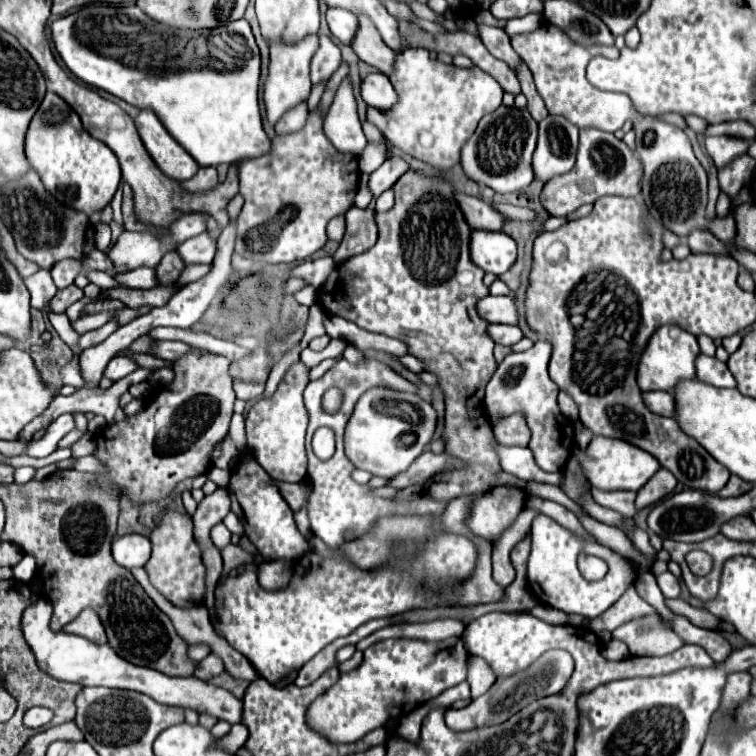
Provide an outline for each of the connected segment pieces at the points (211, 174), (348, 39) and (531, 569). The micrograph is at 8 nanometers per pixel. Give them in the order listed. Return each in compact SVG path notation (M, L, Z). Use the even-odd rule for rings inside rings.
M202 167L192 179L182 181L180 183L186 191L190 193L202 193L202 191L210 191L218 185L218 173L214 167Z
M328 9L326 21L328 21L332 35L336 39L340 39L340 43L352 45L352 41L354 41L352 37L356 37L356 31L360 29L356 15L348 13L346 9Z
M538 515L532 523L532 551L528 557L528 581L532 593L536 593L536 599L542 605L550 605L554 609L560 609L570 615L582 615L588 619L594 619L602 615L612 603L616 603L624 591L636 581L638 571L636 565L626 559L624 555L596 543L596 541L584 541L576 533L568 531L554 519L546 515ZM580 553L598 555L608 563L608 573L600 581L586 581L576 565L576 559Z

